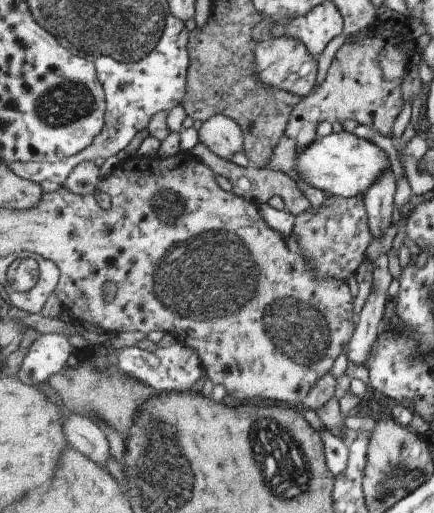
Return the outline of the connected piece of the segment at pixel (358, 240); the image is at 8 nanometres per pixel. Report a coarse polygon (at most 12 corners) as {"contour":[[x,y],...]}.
{"contour":[[360,194],[324,198],[290,232],[316,280],[346,282],[372,242]]}

